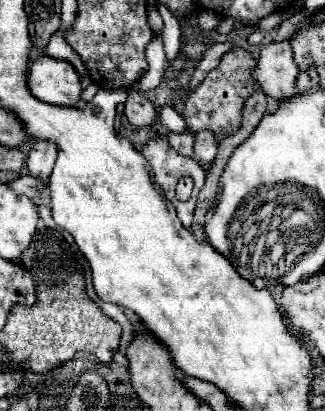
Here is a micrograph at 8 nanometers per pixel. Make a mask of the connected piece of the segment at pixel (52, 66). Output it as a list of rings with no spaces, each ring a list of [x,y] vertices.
[[[40,56],[28,68],[30,94],[46,104],[74,106],[80,100],[80,76],[72,64],[50,56]]]

